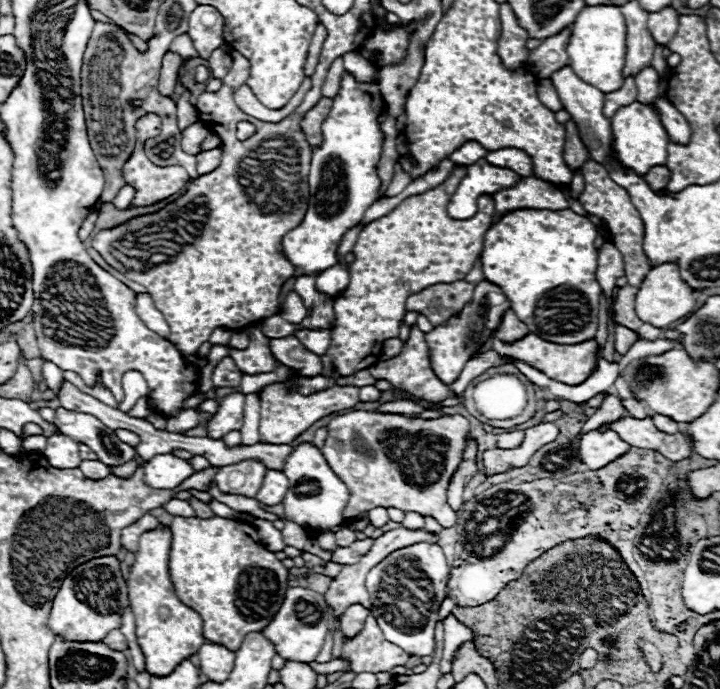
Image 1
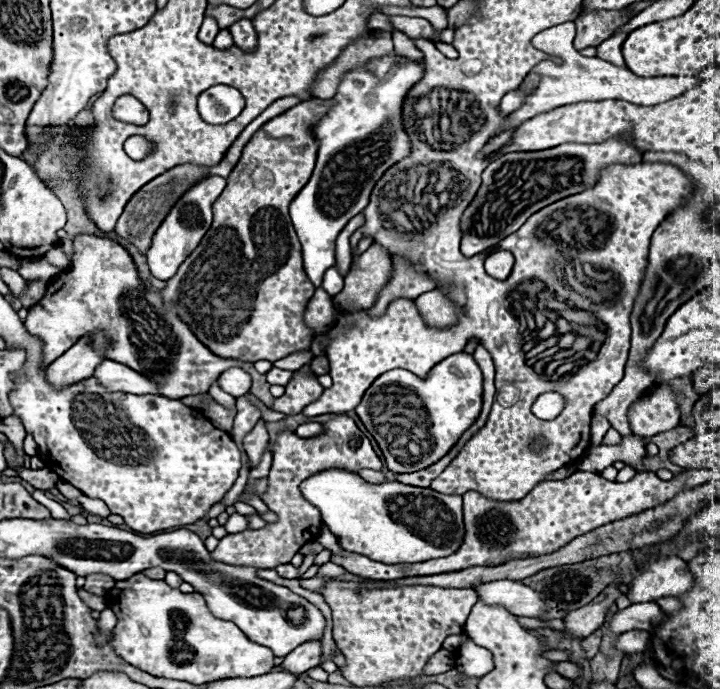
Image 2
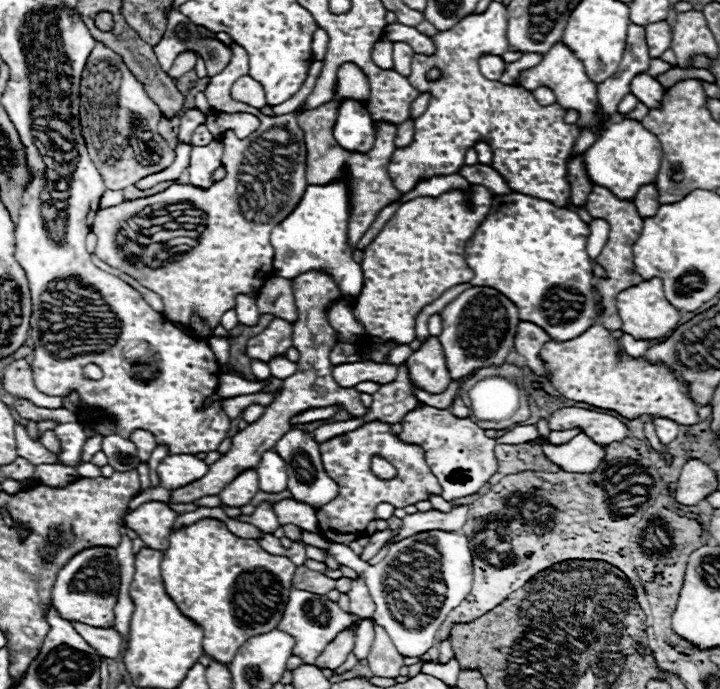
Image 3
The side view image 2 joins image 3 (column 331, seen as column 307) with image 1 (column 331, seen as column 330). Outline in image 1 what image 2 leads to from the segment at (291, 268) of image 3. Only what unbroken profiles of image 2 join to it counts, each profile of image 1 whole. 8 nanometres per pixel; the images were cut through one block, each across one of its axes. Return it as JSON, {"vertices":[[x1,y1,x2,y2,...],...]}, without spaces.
{"vertices":[[350,72,340,78,340,90,332,98,332,108,322,122,322,144,312,148,312,166,308,174,310,200,308,212,302,224,290,230,282,248,290,262,294,262,296,276,320,274,332,268,336,260,336,248,346,230,356,226,364,212,380,198,378,162,384,144,384,132,380,130,378,116,384,112,380,90,376,82,362,84]]}

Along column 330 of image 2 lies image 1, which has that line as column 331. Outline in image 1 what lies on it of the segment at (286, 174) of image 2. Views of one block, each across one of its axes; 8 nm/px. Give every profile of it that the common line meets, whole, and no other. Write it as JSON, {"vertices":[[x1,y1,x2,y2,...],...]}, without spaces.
{"vertices":[[324,96,322,100,318,100,318,104,310,112,304,114,300,126,302,126,302,132,306,134,306,140,310,146,318,146,322,142,322,122,328,116,330,108,332,108,332,100]]}

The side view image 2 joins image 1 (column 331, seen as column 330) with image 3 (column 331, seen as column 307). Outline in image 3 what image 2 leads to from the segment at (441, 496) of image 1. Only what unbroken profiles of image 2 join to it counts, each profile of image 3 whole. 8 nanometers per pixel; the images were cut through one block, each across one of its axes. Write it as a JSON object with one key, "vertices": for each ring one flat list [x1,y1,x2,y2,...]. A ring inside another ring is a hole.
{"vertices":[[368,422,358,430,344,432,336,438,322,442,320,452,326,474,334,482,338,482,338,496,332,502,316,508,320,532,330,542,350,546,354,540,358,540,366,526,372,520,376,520,376,506,380,502,392,502,392,506,404,508,408,504,426,500,430,492,440,494,440,484,426,466,422,448,416,448,416,444,400,442,398,436,390,434,390,424],[374,454,380,454,390,464,394,464,398,468,398,478,394,480,376,478,370,470,370,460]]}

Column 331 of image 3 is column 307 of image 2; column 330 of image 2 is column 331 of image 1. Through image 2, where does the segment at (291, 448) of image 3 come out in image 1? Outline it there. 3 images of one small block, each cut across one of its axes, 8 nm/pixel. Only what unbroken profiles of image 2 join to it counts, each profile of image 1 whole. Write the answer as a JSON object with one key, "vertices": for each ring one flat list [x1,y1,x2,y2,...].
{"vertices":[[300,444,296,450,288,456,286,468,284,468,286,478,290,480,290,488,284,498,284,512,286,520,292,520,300,524,302,528,310,528,314,532,338,532,344,528,344,518,342,512,348,504,348,488,346,484,332,472,328,462,324,460,322,452,316,446]]}

